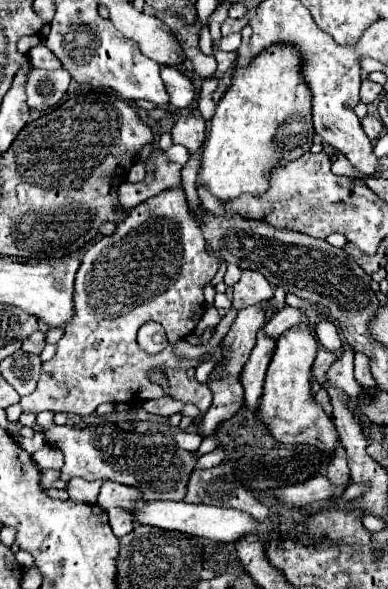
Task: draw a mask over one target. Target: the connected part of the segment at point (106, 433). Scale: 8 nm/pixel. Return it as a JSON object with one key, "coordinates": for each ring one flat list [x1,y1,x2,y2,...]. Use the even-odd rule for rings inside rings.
{"coordinates":[[141,406,123,412,111,412,103,416,97,426,57,426,53,424,51,412,39,412,37,424,43,426,43,438,47,444,53,446,55,442,55,448,59,448,65,456,61,480,71,480,75,476,81,476,89,482,113,480,125,486,135,486,141,492,141,500,183,500,187,480,197,464,197,456,193,452,175,444,175,428,169,424,169,420,165,416,145,412]]}

